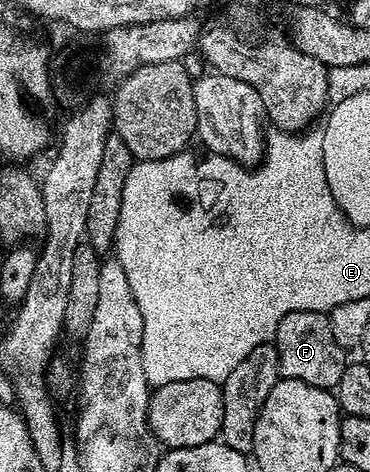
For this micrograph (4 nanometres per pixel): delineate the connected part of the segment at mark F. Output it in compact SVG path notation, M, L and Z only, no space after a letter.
M293 312L278 324L272 341L278 352L278 370L285 379L308 382L327 390L337 389L340 374L344 374L348 363L347 353L332 338L332 326L325 312Z

